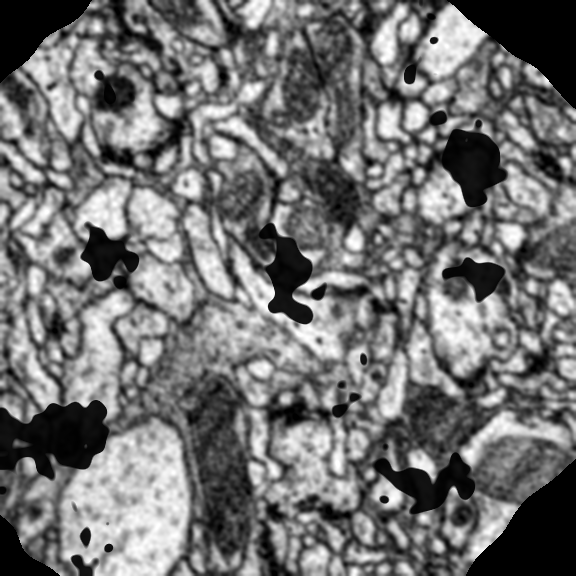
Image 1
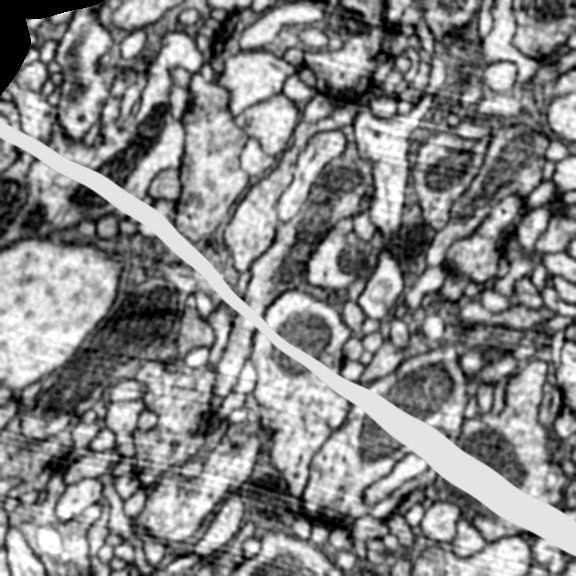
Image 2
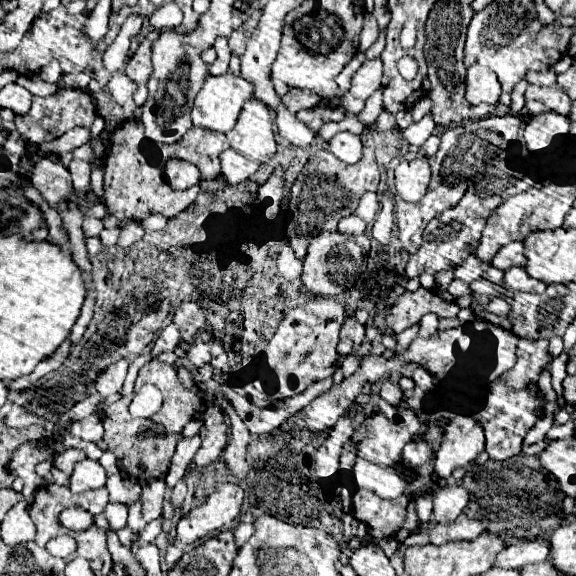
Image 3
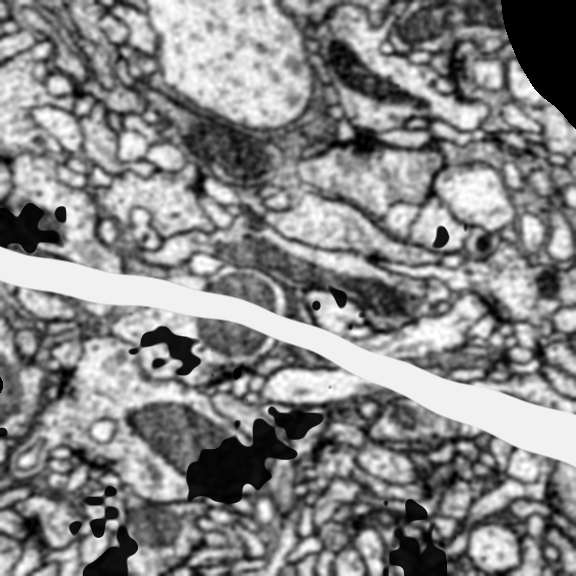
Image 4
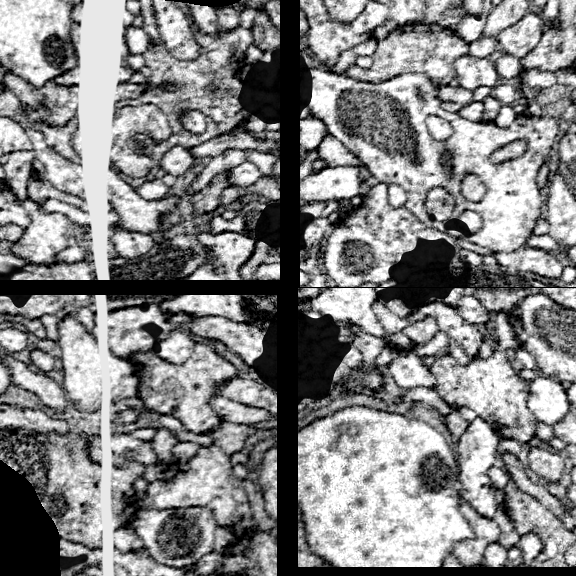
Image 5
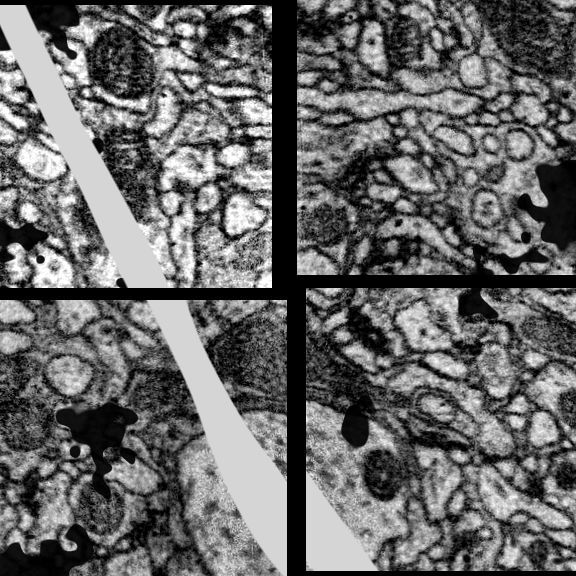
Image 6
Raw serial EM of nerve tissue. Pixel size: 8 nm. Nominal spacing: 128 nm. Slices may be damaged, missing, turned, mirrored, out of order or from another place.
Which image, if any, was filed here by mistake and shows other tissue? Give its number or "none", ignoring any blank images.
none

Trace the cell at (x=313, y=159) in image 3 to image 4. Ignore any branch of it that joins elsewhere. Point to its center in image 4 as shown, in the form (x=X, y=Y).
(x=389, y=301)

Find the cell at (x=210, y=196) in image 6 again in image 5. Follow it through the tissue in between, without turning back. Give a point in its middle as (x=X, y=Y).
(x=208, y=198)

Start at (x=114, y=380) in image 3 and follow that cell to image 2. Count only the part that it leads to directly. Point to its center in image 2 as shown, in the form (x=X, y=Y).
(x=128, y=391)

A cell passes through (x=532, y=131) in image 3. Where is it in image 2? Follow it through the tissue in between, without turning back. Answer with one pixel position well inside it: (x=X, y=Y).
(x=569, y=116)

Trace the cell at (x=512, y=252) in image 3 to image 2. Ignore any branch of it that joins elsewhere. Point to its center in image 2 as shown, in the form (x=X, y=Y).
(x=556, y=239)

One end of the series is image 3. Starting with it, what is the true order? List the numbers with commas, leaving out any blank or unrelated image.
3, 1, 2, 4, 5, 6

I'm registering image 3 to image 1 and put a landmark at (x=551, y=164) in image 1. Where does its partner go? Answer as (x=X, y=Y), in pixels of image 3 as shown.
(x=549, y=416)

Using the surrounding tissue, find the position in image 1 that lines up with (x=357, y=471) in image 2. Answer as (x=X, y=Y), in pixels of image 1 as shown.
(x=471, y=337)

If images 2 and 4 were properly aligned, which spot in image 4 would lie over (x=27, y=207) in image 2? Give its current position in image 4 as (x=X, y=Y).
(x=319, y=7)

